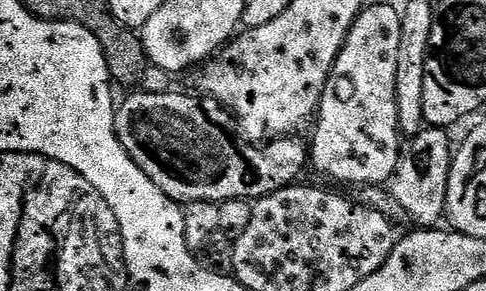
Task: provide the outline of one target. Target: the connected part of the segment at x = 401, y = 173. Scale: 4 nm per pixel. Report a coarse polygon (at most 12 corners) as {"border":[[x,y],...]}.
{"border":[[441,127],[413,136],[388,184],[418,229],[446,213],[452,143]]}

